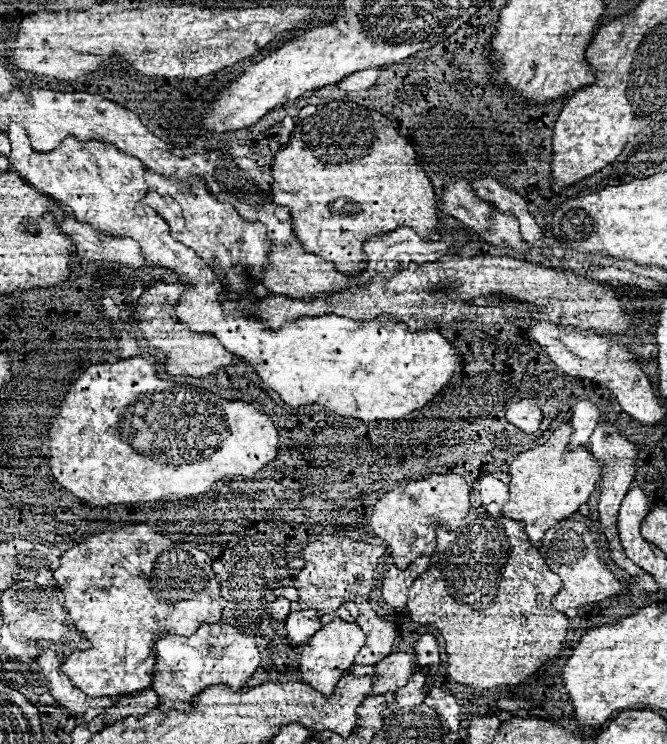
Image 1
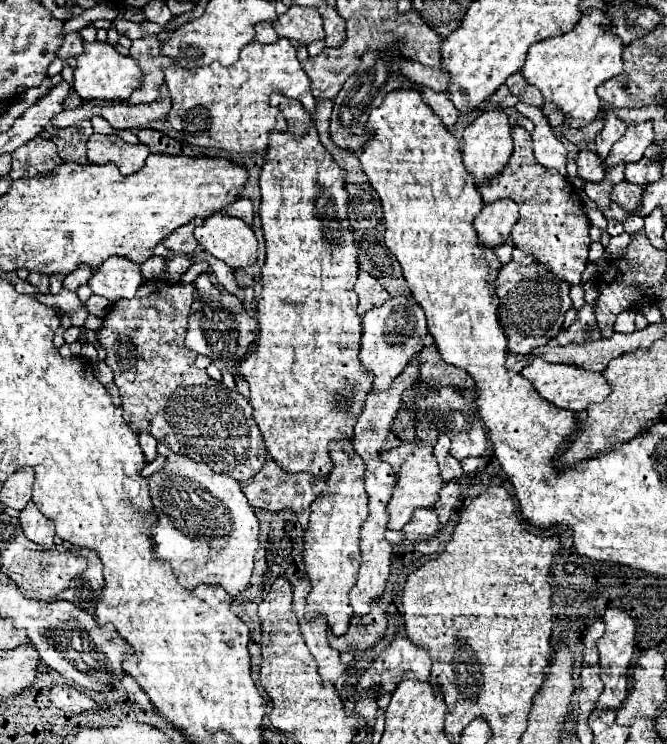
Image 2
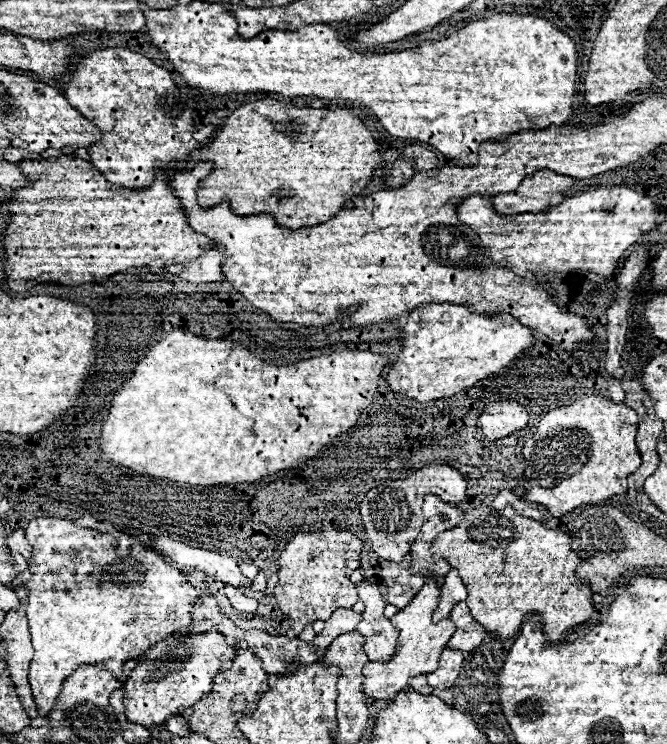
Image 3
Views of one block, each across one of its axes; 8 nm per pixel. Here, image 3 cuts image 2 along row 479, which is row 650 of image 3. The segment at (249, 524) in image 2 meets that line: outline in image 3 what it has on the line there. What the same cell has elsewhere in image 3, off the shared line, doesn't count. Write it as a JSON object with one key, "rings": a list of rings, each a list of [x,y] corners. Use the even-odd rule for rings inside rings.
{"rings":[[[178,630],[170,634],[162,642],[156,642],[152,650],[144,654],[142,664],[136,666],[126,678],[126,718],[146,728],[176,718],[180,714],[180,708],[194,706],[204,694],[212,690],[212,678],[216,676],[216,672],[226,670],[232,658],[234,648],[218,630],[210,630],[204,634]]]}

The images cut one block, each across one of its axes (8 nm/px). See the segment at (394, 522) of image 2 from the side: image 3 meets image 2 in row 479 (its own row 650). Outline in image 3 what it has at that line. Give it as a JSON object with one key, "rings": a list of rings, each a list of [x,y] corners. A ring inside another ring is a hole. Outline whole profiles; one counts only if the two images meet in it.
{"rings":[[[426,576],[424,586],[410,600],[410,604],[390,618],[392,624],[400,630],[398,648],[396,648],[394,656],[388,662],[368,662],[366,664],[364,692],[370,698],[378,698],[378,700],[394,698],[408,684],[410,678],[420,676],[420,674],[430,674],[430,672],[434,672],[438,668],[440,652],[448,646],[448,640],[452,638],[452,634],[456,630],[450,616],[442,618],[440,622],[432,622],[438,598],[440,598],[440,586],[436,584],[436,576]]]}

